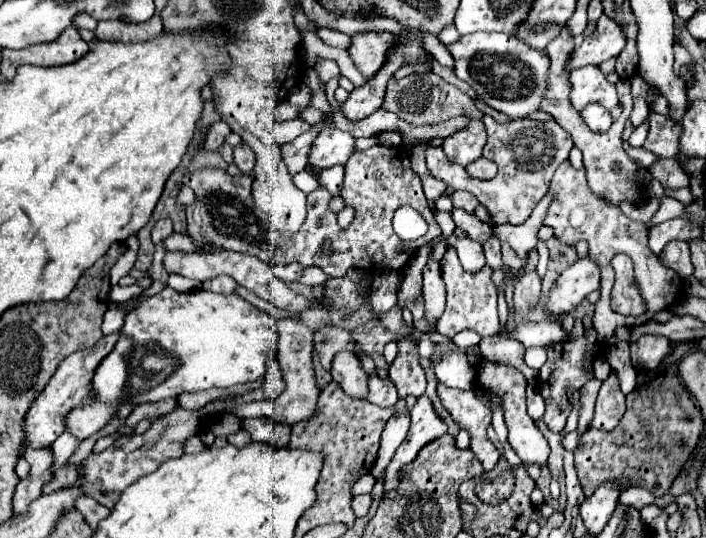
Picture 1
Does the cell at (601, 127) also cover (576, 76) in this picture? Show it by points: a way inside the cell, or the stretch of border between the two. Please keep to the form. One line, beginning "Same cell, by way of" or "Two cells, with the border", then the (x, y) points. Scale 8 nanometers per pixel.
Two cells, with the border (580, 109), (586, 108), (588, 105), (592, 103), (599, 103), (602, 104), (609, 111)

